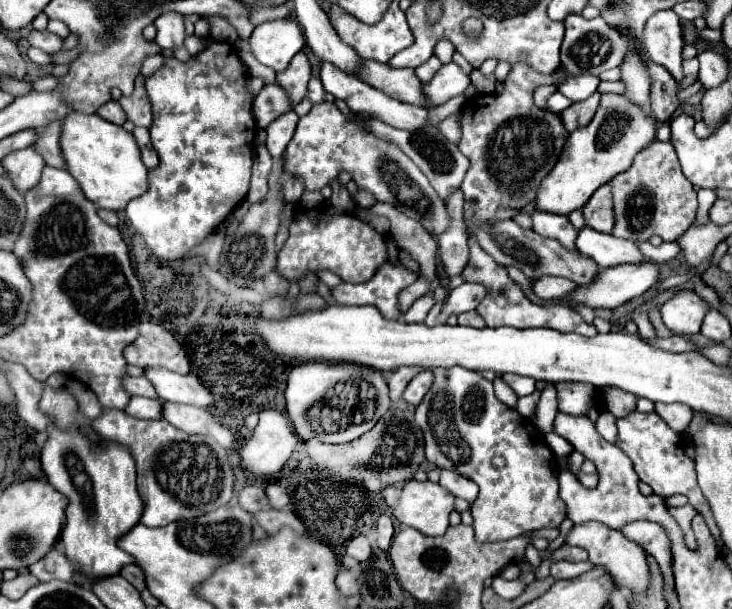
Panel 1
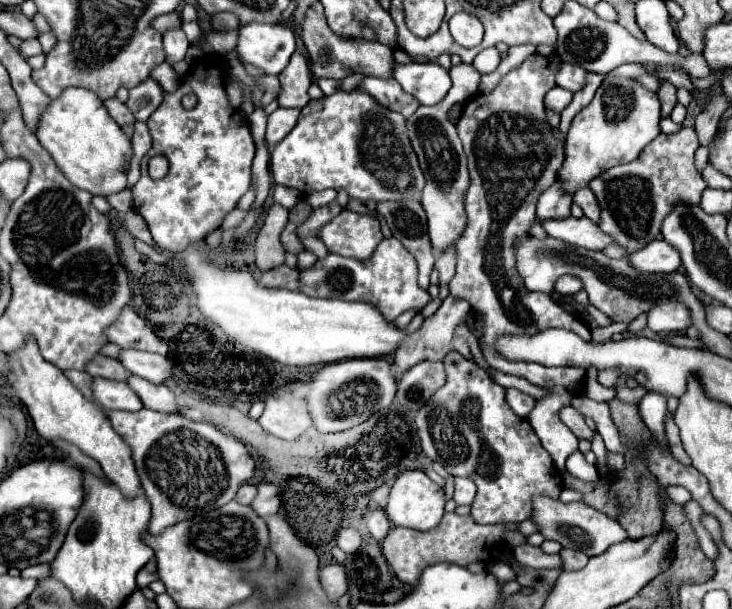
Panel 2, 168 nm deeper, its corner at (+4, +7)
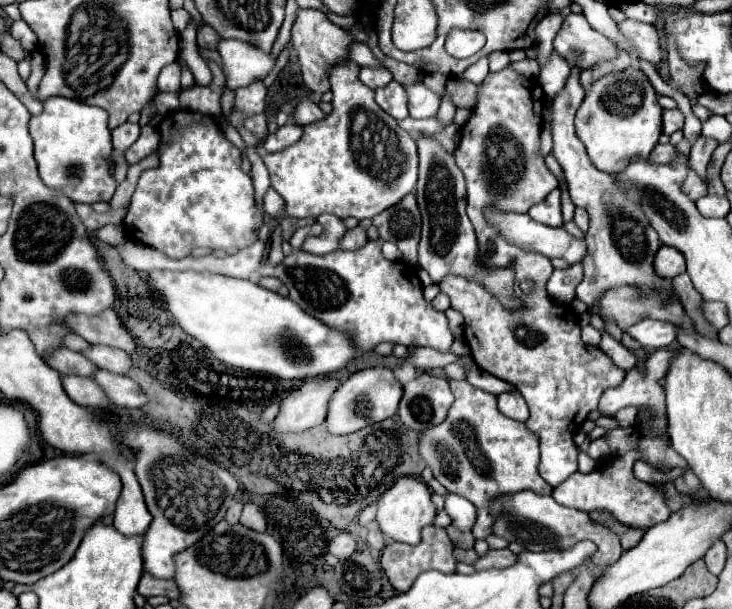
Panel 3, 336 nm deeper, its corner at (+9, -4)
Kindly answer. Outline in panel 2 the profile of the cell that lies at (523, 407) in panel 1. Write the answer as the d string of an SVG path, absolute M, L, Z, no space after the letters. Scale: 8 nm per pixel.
M507 389L507 391L505 391L505 399L507 399L509 407L511 407L519 417L527 417L529 411L533 409L533 405L535 405L535 399L529 397L529 395L525 395L525 393L521 393L519 389Z

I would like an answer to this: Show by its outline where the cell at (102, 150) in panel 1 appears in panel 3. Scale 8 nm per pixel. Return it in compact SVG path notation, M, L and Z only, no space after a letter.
M54 96L44 102L42 114L30 118L30 136L34 140L38 172L46 186L62 190L72 202L80 204L108 202L114 196L114 148L110 140L108 112L96 106L80 104L76 100Z

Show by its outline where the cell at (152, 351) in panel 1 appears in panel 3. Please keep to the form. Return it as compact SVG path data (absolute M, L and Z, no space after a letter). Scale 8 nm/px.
M112 308L104 310L98 316L70 316L68 318L70 328L80 334L90 344L104 344L112 348L126 350L128 354L136 354L136 344L132 340L132 334L120 324L116 312Z

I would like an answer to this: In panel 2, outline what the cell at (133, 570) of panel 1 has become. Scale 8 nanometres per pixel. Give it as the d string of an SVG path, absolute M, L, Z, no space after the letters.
M151 559L139 573L137 573L137 585L139 589L145 589L149 587L153 581L157 581L159 575L157 575L157 563Z

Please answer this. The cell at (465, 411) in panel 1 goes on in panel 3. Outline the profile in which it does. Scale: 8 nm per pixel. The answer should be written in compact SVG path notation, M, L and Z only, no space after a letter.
M450 380L450 388L456 400L442 424L420 434L418 452L434 478L448 492L460 494L476 506L476 524L472 526L472 534L474 538L486 540L494 534L490 500L522 490L550 494L552 488L538 474L538 438L522 422L498 412L496 396L470 386L466 380Z

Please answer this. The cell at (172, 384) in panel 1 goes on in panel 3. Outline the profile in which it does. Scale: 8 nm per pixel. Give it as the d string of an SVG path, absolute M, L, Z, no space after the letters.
M90 346L88 350L82 352L88 360L92 360L98 368L104 368L108 372L116 372L116 374L126 374L134 368L132 358L118 348L108 348L108 346Z

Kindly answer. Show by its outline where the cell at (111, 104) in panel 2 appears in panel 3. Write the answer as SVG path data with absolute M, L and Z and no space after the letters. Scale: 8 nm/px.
M124 122L112 130L112 144L114 152L126 152L128 146L134 144L134 140L140 136L140 126Z

